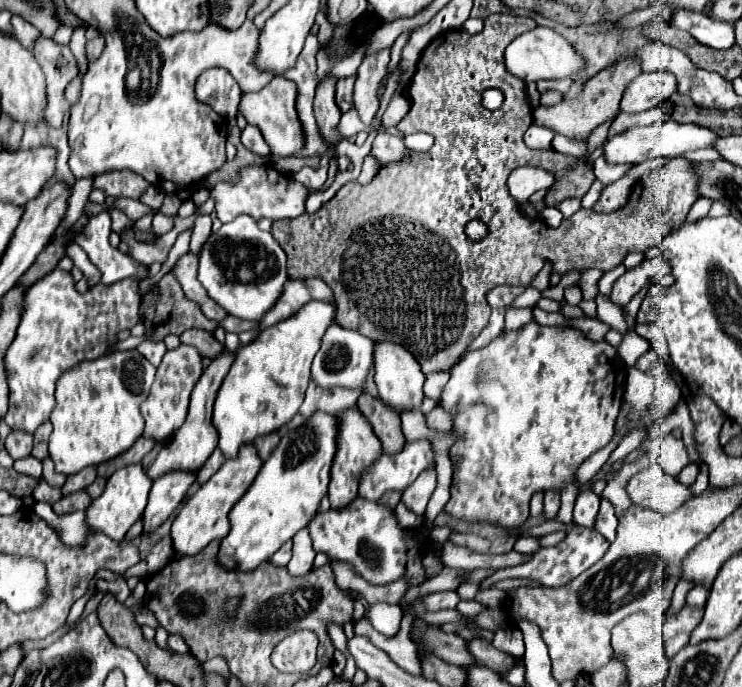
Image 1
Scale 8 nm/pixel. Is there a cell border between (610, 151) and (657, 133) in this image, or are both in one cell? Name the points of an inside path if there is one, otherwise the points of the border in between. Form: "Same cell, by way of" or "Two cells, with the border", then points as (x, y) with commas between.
Same cell, by way of (636, 145)

